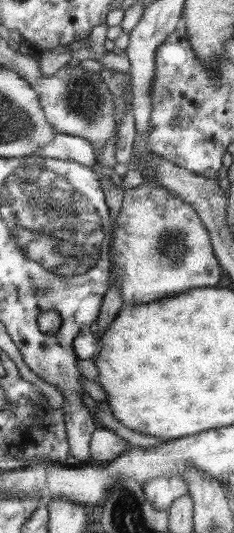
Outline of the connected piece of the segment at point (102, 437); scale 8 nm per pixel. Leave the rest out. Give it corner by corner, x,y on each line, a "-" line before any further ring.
104,428
98,429
91,438
93,463
107,463
117,460
131,447
131,444
127,443
127,440
116,434
116,432

